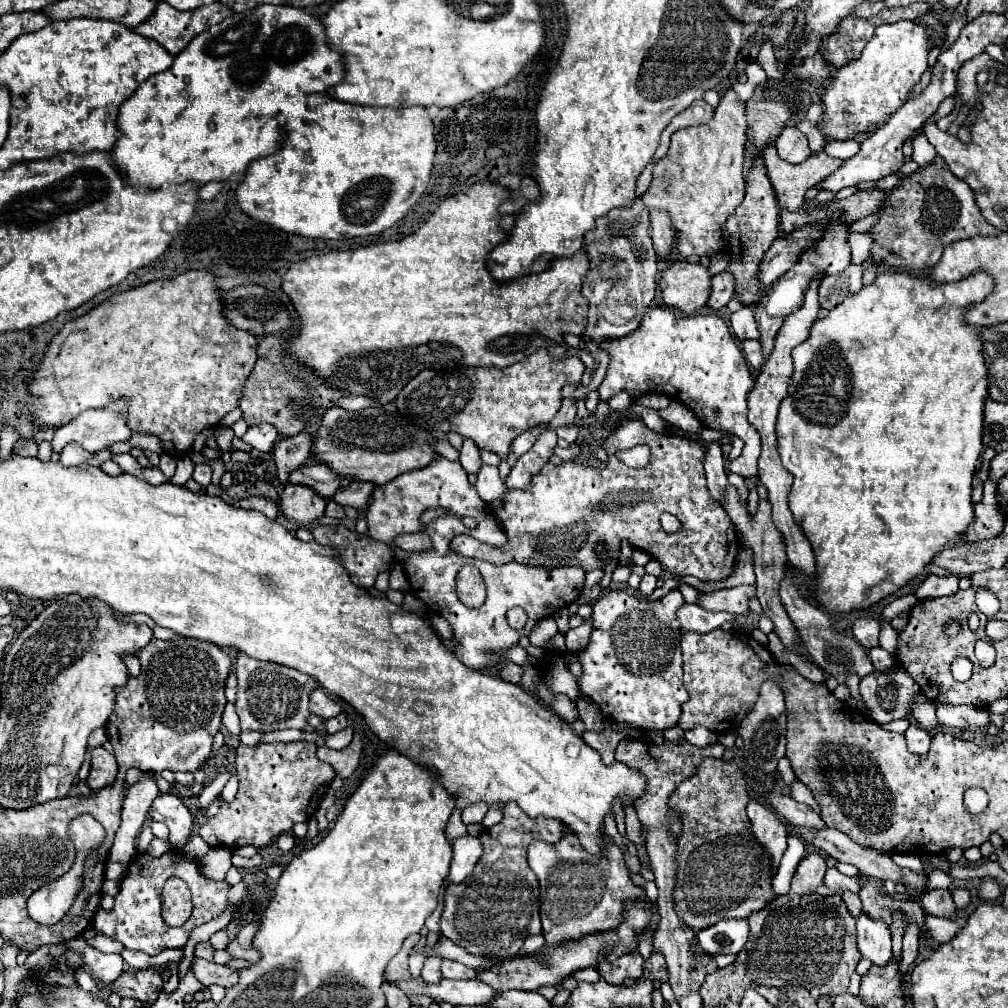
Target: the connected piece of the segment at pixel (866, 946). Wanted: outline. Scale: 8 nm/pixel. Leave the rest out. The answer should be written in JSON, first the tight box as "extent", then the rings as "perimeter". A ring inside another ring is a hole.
{"extent":[857,913,891,965],"perimeter":[[[861,913],[857,917],[857,949],[873,965],[887,965],[891,959],[891,933],[887,923]]]}

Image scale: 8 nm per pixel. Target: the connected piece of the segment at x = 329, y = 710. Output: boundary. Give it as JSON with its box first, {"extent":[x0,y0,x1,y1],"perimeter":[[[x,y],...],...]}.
{"extent":[309,689,343,717],"perimeter":[[[315,689],[311,693],[311,701],[309,701],[309,707],[311,707],[311,713],[317,713],[319,717],[337,717],[343,707],[329,697],[329,693],[325,693],[323,689]]]}

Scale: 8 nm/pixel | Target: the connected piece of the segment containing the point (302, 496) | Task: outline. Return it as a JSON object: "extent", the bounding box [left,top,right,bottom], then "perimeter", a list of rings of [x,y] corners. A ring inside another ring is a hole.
{"extent":[281,483,325,525],"perimeter":[[[287,483],[281,491],[281,509],[287,519],[307,525],[323,515],[325,499],[315,489]]]}

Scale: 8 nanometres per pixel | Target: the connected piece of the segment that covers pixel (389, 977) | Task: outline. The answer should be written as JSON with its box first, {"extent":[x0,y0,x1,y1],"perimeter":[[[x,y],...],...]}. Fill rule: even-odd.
{"extent":[385,933,421,983],"perimeter":[[[417,933],[417,935],[411,935],[411,937],[403,943],[401,951],[391,959],[391,963],[389,963],[387,969],[385,969],[385,981],[395,983],[395,981],[399,981],[399,979],[411,979],[407,959],[409,959],[409,953],[413,951],[413,945],[419,941],[419,937],[421,937],[419,933]]]}

